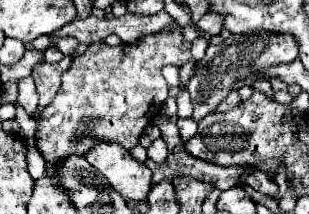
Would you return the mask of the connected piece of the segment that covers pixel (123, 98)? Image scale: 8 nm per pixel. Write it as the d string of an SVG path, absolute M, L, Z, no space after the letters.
M163 29L153 35L145 35L135 43L123 43L117 47L109 47L107 43L91 43L87 51L79 57L73 57L71 67L61 77L61 89L55 95L55 99L41 111L41 117L37 121L37 151L43 155L47 163L63 161L63 157L69 157L71 153L79 153L81 157L87 155L89 149L95 145L107 141L107 143L119 143L127 151L131 151L143 133L143 129L153 121L153 117L159 113L163 101L167 99L167 81L161 75L161 69L165 65L183 66L191 59L191 43L185 41L181 29Z

